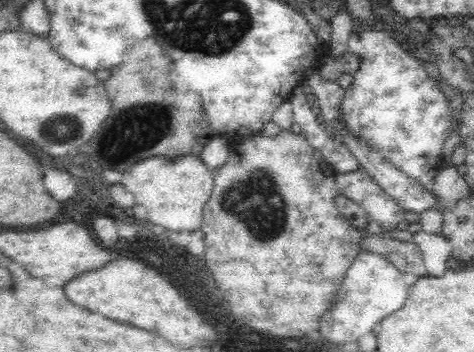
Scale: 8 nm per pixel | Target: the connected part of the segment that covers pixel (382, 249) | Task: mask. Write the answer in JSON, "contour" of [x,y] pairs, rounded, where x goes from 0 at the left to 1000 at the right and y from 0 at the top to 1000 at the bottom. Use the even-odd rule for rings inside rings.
{"contour":[[[781,668],[759,679],[759,719],[781,713],[797,719],[802,730],[814,730],[823,747],[831,747],[852,781],[878,781],[878,787],[899,787],[903,764],[895,759],[890,713],[878,702],[878,690],[857,690],[840,679],[823,679],[819,668],[793,673]]]}

